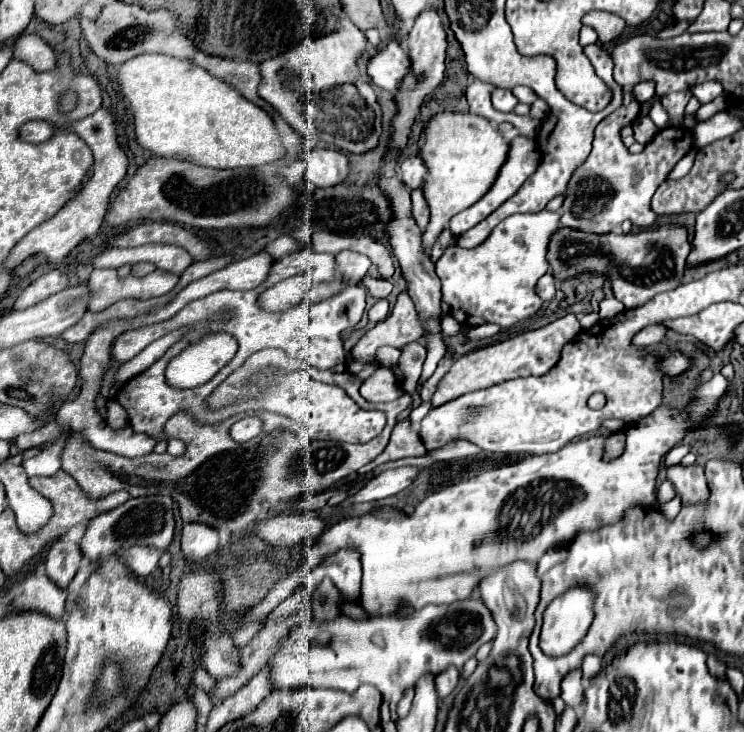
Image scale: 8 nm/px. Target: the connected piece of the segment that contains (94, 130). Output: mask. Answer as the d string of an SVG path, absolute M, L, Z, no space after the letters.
M100 108L92 116L78 120L78 122L72 122L70 132L78 134L90 146L90 150L94 154L94 172L92 172L90 180L80 188L80 192L54 218L50 218L44 224L40 224L38 228L34 228L30 234L26 234L14 246L14 250L6 262L8 268L16 268L22 260L26 260L34 252L42 252L44 256L48 256L50 262L56 264L64 256L68 256L68 252L72 252L82 240L94 238L104 221L104 214L110 204L110 194L126 174L128 158L116 142L116 128L114 128L112 114L108 110Z

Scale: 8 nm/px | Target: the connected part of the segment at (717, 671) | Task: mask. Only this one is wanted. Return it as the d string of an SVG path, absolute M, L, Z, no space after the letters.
M708 656L708 660L706 660L706 664L708 664L708 670L710 670L710 674L714 674L716 678L724 678L724 674L726 674L726 664L724 662L720 662L716 656Z

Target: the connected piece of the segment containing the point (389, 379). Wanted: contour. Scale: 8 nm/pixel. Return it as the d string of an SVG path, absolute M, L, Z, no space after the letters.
M380 364L378 370L362 382L360 394L368 402L390 402L402 394L402 388L398 388L398 380L402 380L402 374L396 364Z

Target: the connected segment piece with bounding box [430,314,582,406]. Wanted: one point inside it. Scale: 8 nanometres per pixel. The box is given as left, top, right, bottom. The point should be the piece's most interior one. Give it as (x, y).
(533, 353)

